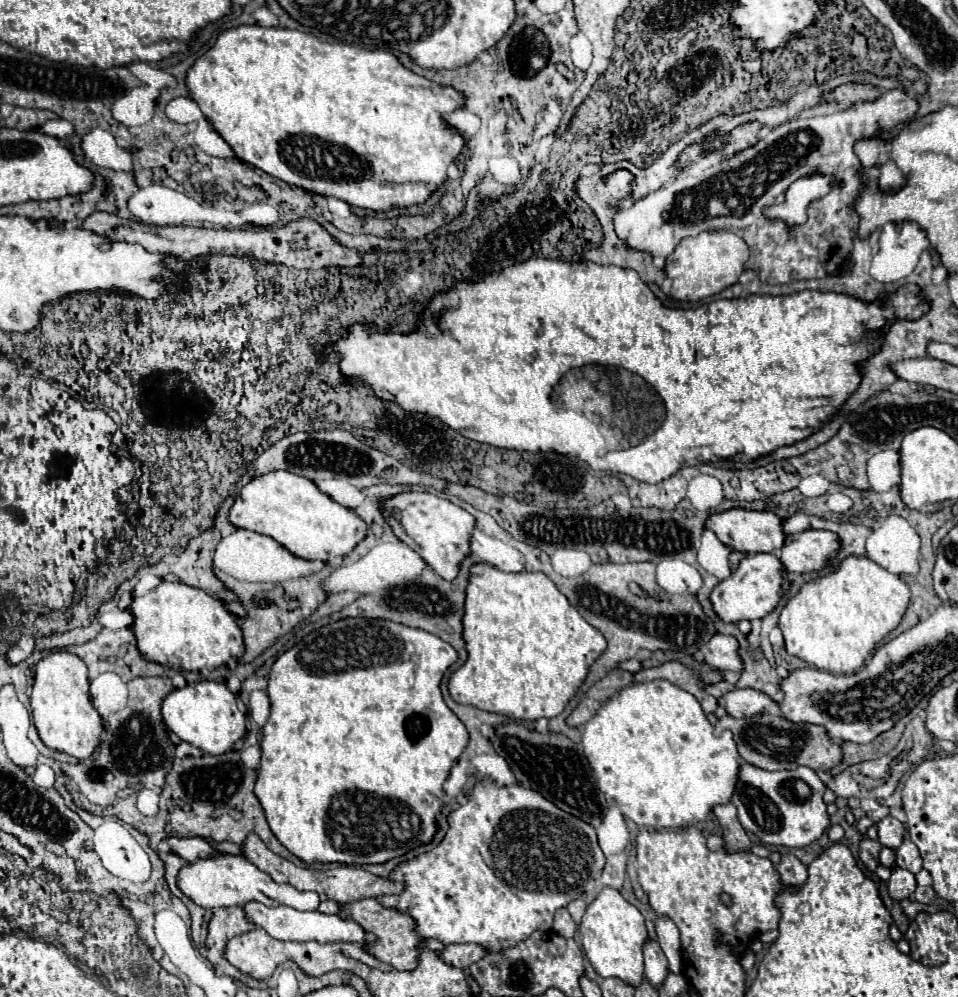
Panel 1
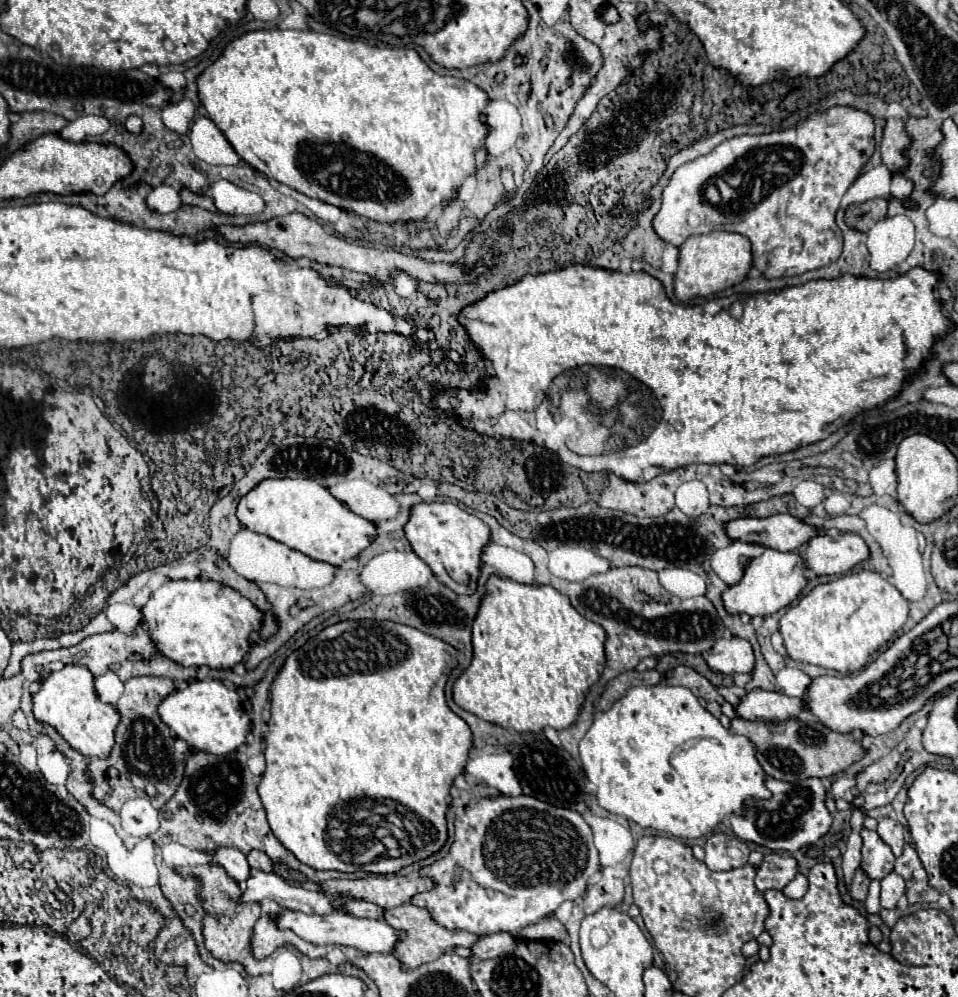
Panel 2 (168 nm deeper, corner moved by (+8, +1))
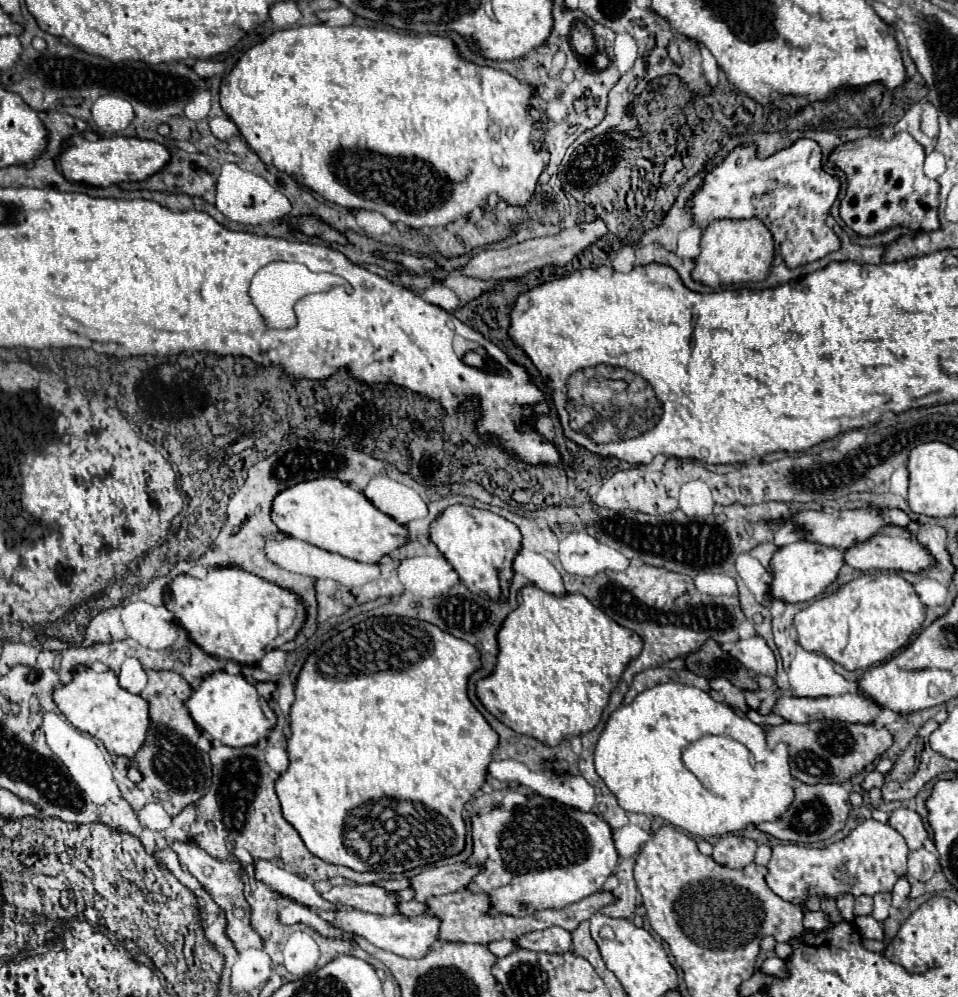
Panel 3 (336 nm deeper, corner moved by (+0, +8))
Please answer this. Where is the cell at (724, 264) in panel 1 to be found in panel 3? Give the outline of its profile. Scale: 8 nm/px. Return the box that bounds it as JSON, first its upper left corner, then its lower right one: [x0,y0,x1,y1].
[692,220,774,288]

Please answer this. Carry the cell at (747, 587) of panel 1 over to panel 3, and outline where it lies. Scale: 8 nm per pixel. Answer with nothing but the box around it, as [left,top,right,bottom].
[768,540,844,604]

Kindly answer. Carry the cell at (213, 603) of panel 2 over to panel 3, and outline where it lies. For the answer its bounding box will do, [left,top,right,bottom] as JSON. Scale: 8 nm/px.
[164,568,304,666]

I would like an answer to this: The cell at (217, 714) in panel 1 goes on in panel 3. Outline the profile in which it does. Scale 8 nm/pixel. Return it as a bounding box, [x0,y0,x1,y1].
[184,672,276,748]

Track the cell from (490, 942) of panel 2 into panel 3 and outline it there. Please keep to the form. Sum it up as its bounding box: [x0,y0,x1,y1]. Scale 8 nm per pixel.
[514,926,572,952]

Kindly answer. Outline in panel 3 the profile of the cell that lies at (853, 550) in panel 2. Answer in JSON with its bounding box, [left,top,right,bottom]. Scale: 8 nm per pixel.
[844,528,932,572]

